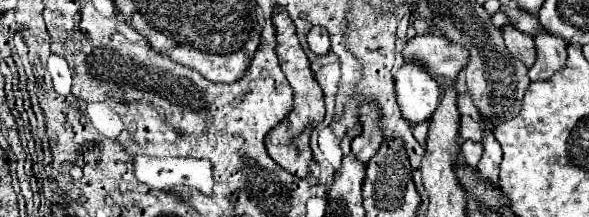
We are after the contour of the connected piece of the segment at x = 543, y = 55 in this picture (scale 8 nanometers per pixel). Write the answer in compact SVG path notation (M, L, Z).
M546 29L534 35L534 41L536 41L536 61L528 69L528 77L530 81L542 81L564 67L566 43L562 41L562 37L552 35Z

